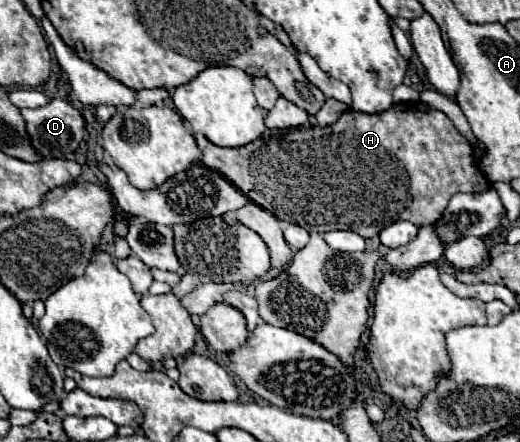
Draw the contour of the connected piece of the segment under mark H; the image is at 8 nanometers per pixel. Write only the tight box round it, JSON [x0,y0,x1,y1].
[196,107,488,239]

